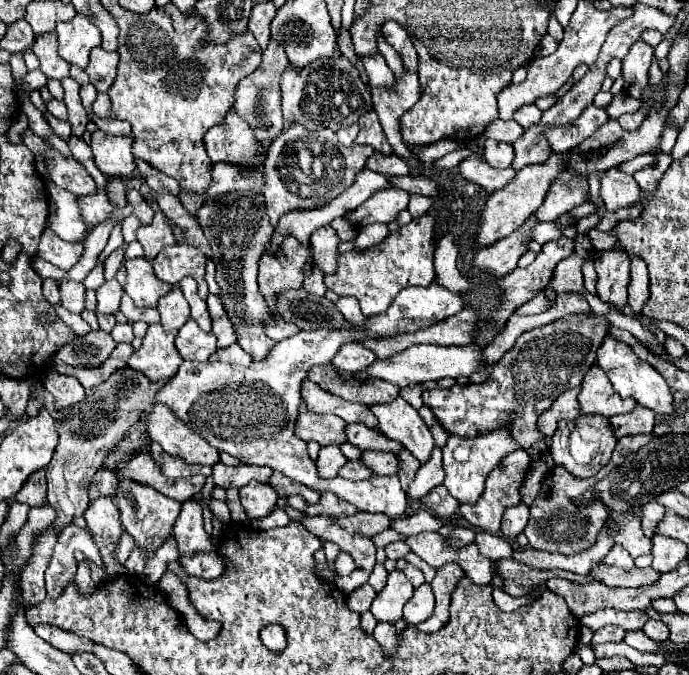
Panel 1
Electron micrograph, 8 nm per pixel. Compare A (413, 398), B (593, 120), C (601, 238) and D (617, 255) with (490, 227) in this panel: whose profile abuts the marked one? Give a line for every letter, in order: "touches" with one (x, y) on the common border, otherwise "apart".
A: apart
B: touches (560, 152)
C: apart
D: apart

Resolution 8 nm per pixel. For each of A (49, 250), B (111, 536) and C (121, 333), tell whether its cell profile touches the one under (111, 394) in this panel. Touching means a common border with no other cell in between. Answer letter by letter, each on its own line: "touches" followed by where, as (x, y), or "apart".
A: apart
B: touches (86, 507)
C: apart

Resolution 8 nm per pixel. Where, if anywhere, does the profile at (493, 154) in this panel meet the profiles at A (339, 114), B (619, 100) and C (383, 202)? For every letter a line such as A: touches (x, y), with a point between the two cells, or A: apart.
A: apart
B: apart
C: apart

